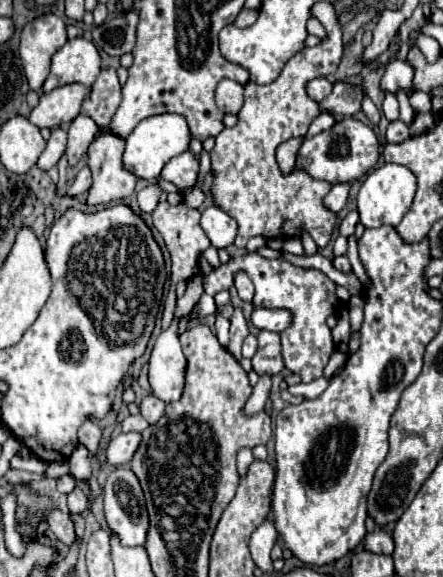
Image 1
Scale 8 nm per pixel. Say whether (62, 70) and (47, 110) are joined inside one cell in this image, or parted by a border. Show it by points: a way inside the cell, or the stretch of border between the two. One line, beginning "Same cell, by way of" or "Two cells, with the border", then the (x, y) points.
Two cells, with the border (42, 93), (50, 93), (50, 91), (70, 83), (83, 83), (86, 87), (90, 88)

